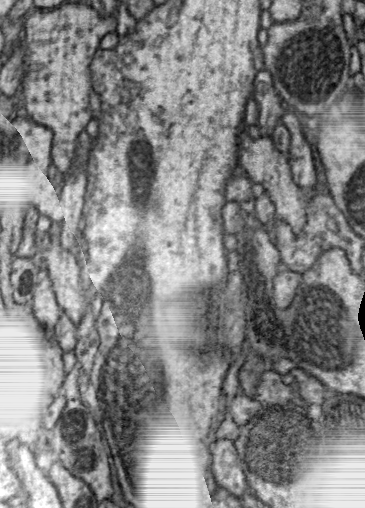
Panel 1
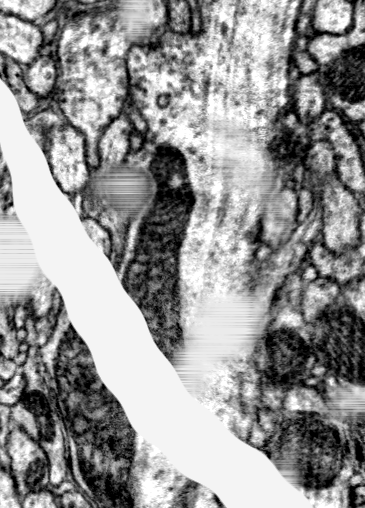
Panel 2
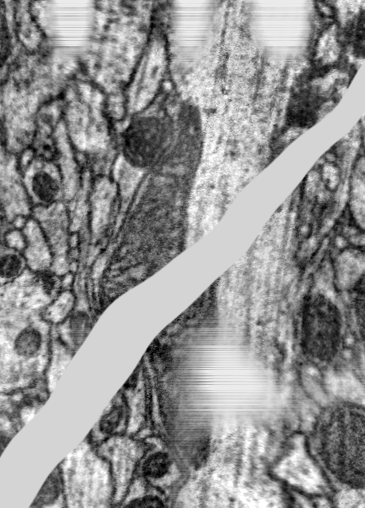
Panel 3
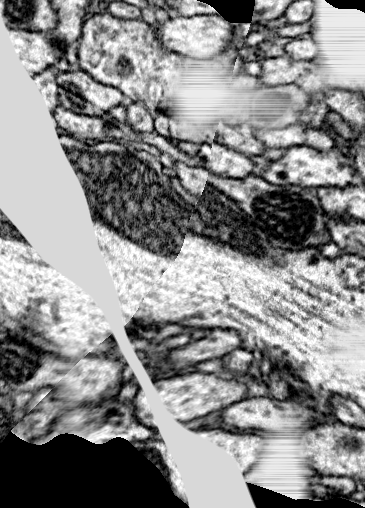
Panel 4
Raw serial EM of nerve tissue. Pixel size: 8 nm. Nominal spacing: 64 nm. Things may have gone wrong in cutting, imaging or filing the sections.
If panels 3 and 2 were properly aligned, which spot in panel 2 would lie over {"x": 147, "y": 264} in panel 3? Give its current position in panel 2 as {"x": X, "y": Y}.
{"x": 151, "y": 316}

